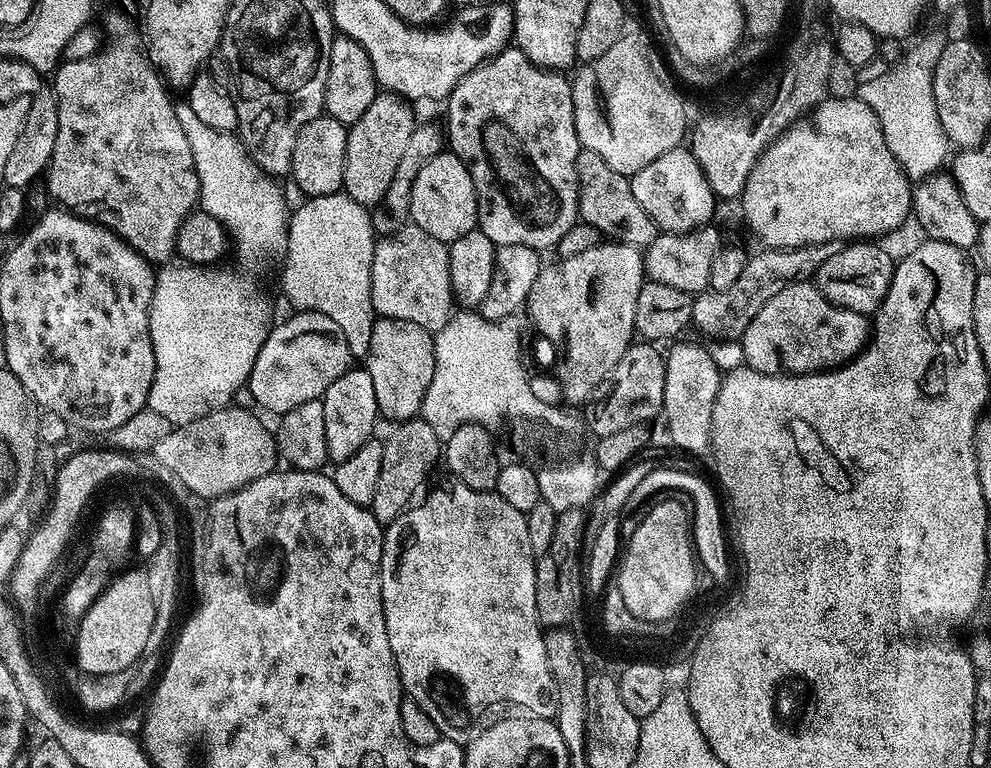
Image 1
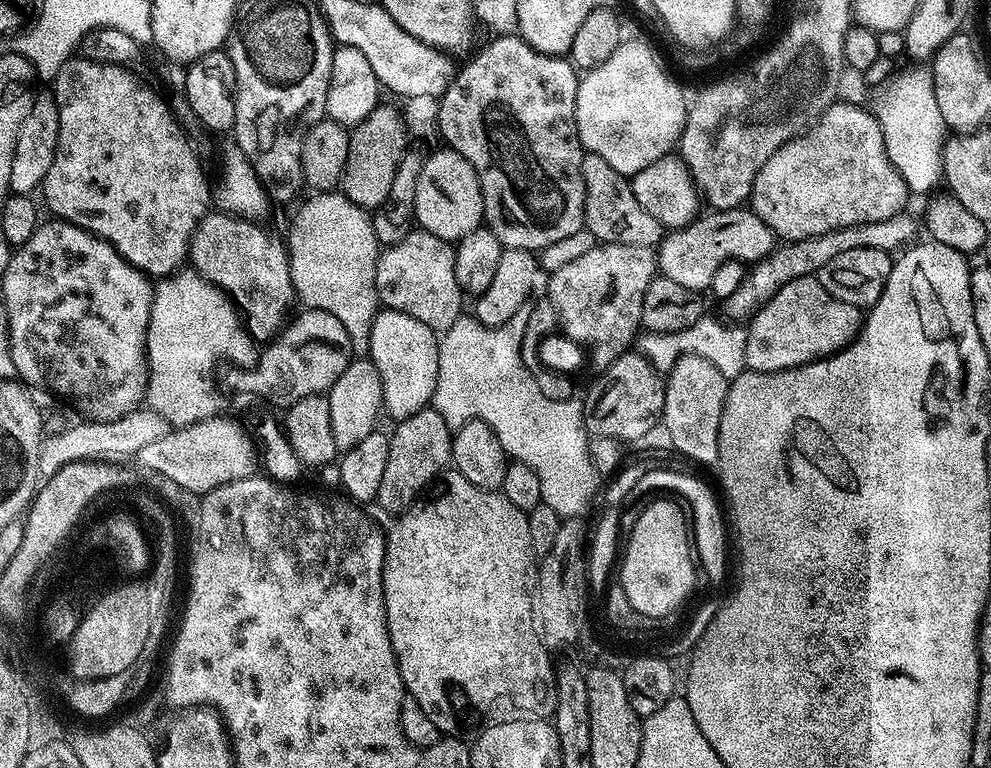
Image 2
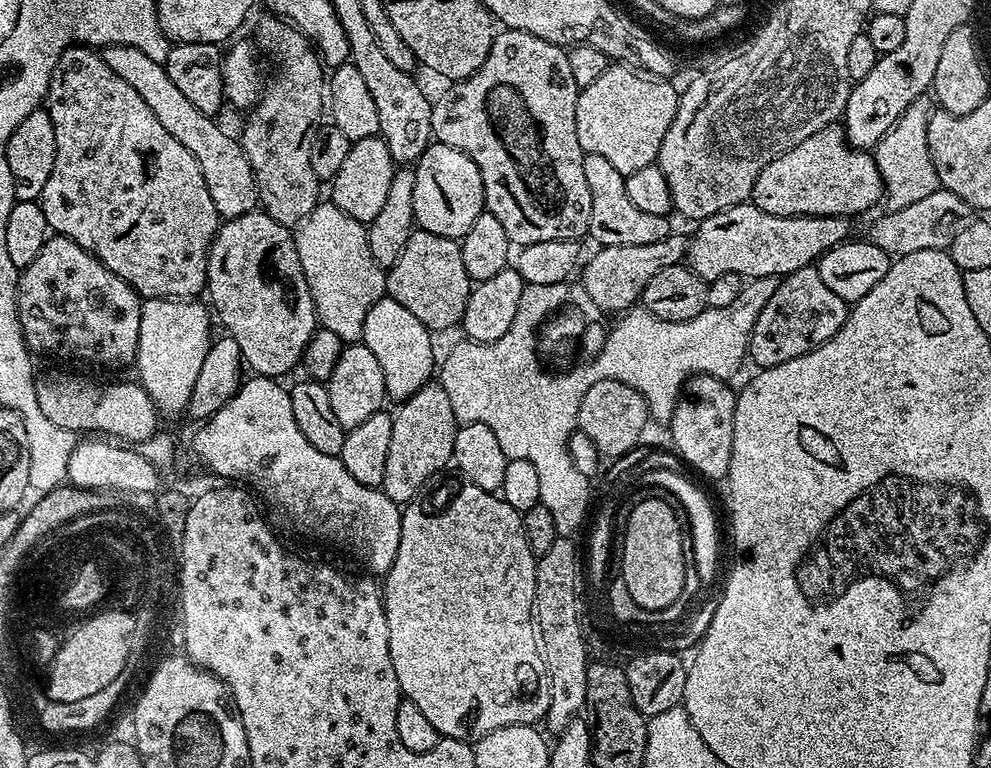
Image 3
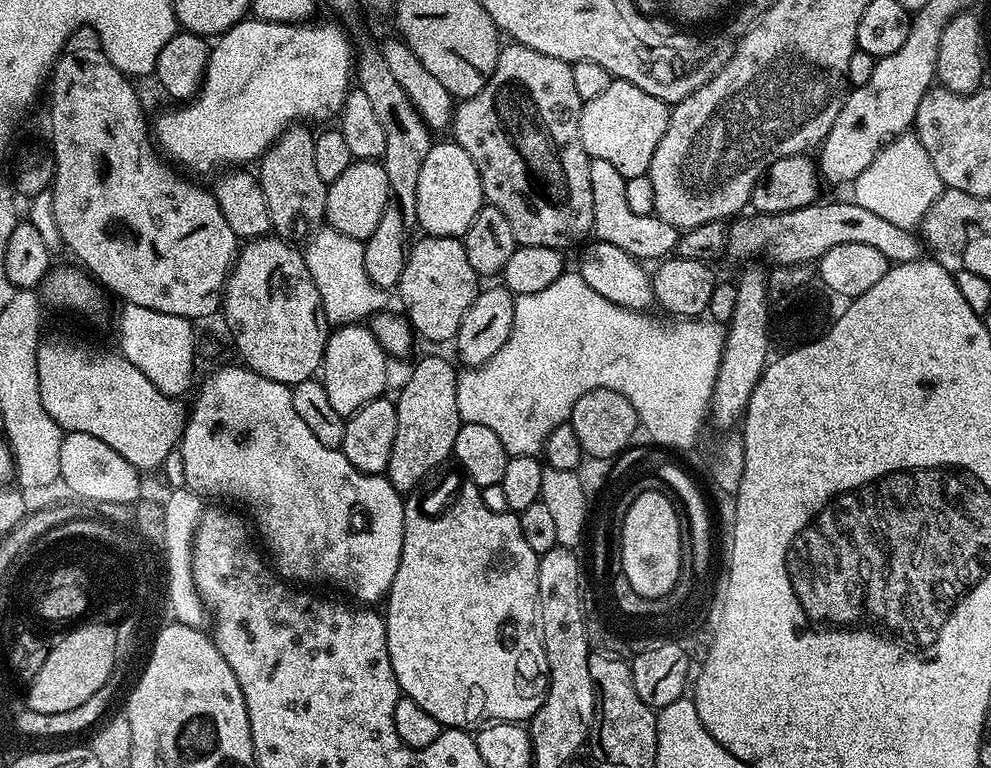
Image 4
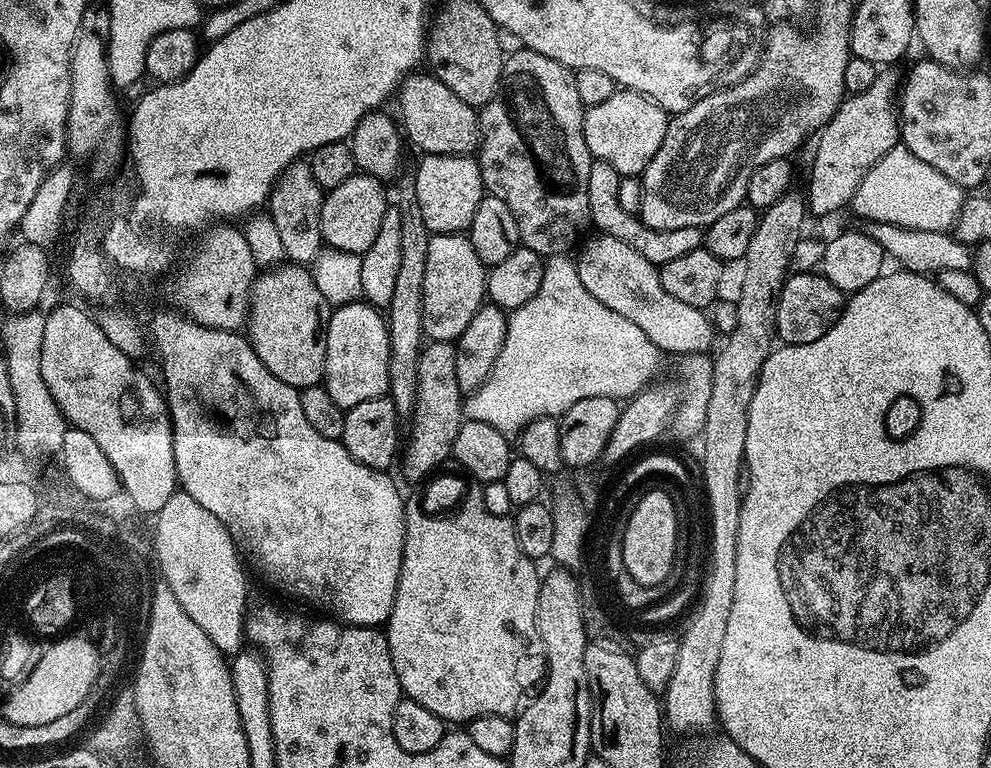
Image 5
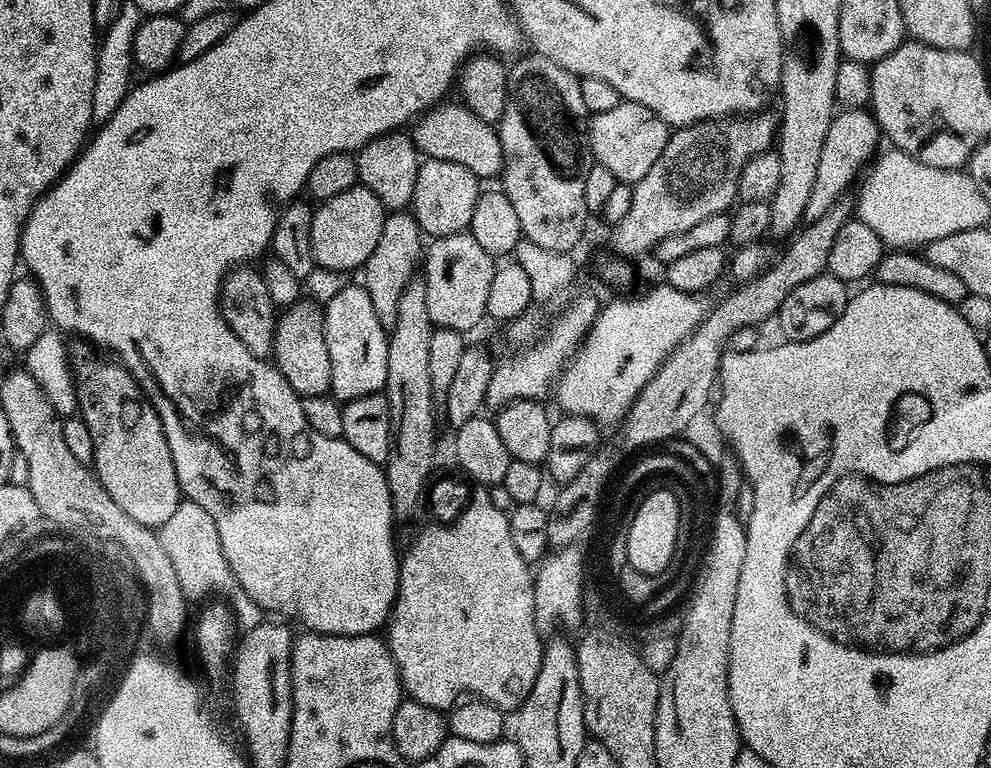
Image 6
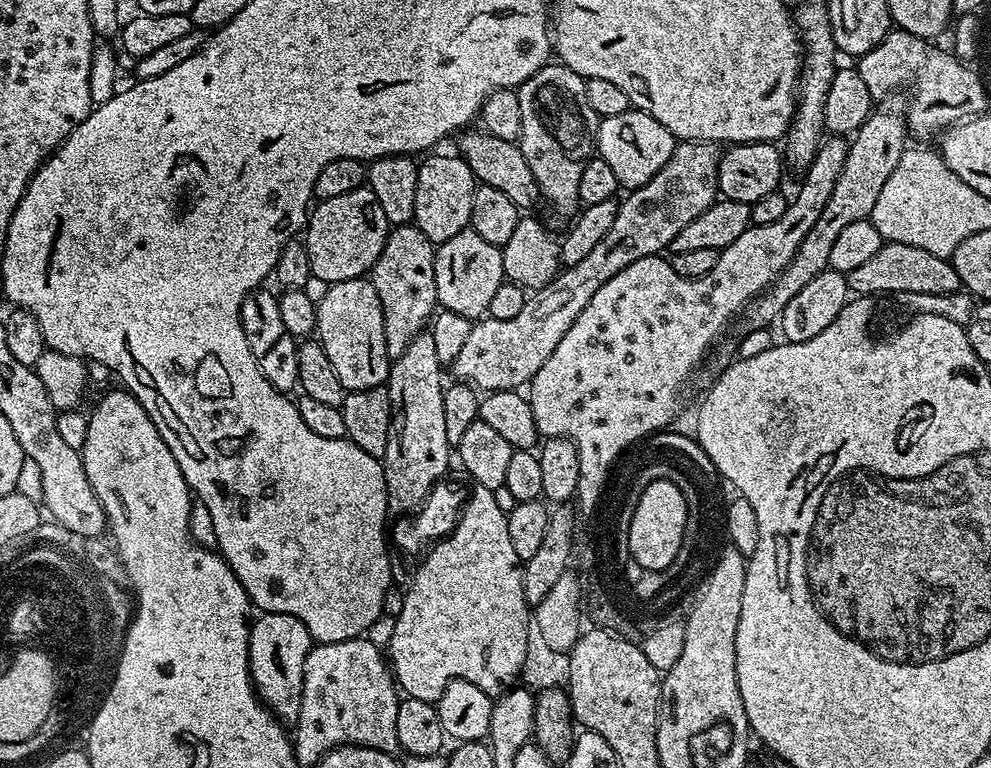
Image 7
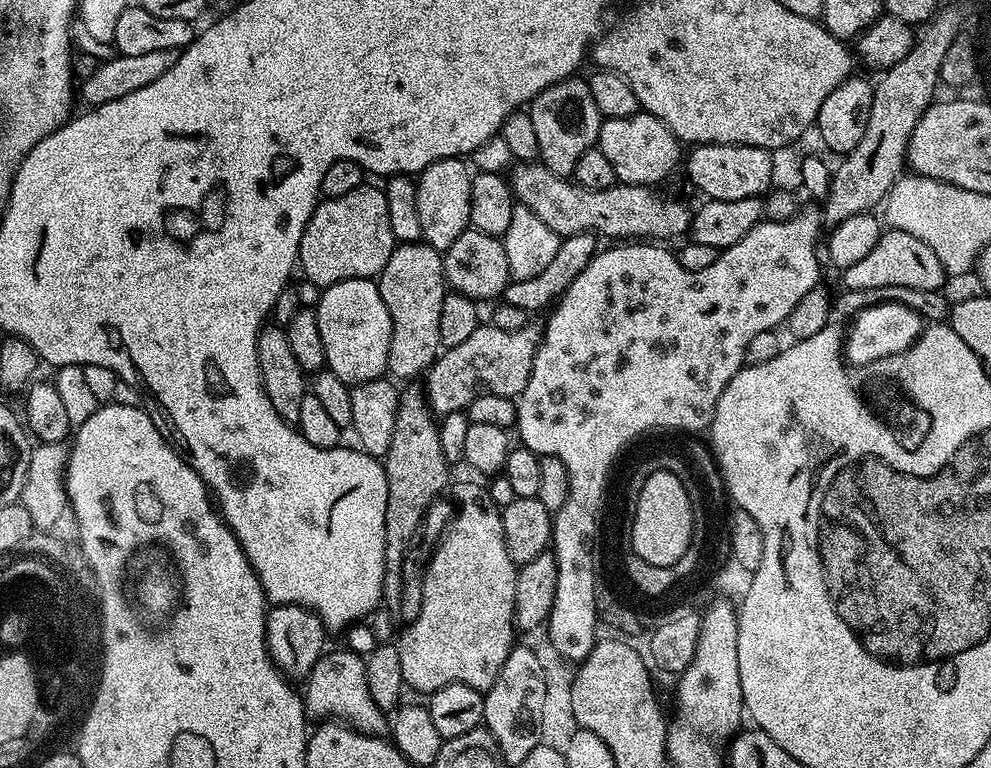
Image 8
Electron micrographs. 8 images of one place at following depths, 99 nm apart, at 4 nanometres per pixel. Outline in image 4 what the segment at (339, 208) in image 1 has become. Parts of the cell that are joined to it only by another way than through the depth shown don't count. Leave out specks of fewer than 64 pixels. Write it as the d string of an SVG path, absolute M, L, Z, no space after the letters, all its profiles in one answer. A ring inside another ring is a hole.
M324 226L312 233L303 254L310 270L310 278L314 278L314 286L318 286L318 298L322 298L322 310L326 310L329 325L358 324L389 307L389 293L374 286L374 282L370 282L370 276L366 274L364 246L361 241Z

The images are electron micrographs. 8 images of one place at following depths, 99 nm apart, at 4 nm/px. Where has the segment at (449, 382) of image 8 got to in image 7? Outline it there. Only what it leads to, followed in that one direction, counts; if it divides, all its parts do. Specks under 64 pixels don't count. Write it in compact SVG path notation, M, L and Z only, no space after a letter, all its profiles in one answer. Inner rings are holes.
M685 140L683 142L677 143L676 149L674 150L674 154L670 154L670 162L666 162L666 166L662 166L662 170L658 170L658 174L654 174L654 178L650 178L650 182L646 182L645 184L643 184L643 186L641 186L641 188L631 189L631 191L629 191L627 195L625 195L628 197L626 197L624 201L622 199L619 201L616 210L616 217L614 218L614 226L610 226L610 230L606 230L606 238L602 238L602 242L598 242L598 246L594 246L594 250L590 250L590 254L586 254L586 258L582 258L582 262L578 262L577 264L575 264L575 266L573 266L573 268L564 268L563 270L557 272L556 277L553 280L551 280L551 282L549 282L547 286L545 286L544 288L535 289L535 291L533 291L531 295L529 295L527 299L525 299L521 312L518 313L518 315L515 316L514 318L506 318L505 320L498 320L488 316L485 317L484 319L475 321L473 323L472 328L470 330L470 335L469 337L466 338L465 345L462 346L461 353L458 354L458 357L455 358L453 364L450 365L451 373L453 371L455 374L455 376L453 377L457 381L460 381L461 383L470 384L472 385L472 387L482 392L506 391L508 389L515 389L515 390L523 389L525 385L527 385L534 378L534 374L538 374L538 370L542 370L542 362L546 362L546 358L550 358L550 354L554 354L554 346L558 346L558 342L562 342L562 334L566 334L566 330L570 330L570 326L574 326L574 322L578 318L578 314L582 314L582 310L586 310L586 302L590 302L590 298L594 298L594 294L598 291L598 286L606 286L606 282L610 282L610 278L614 278L614 274L618 274L618 270L622 270L626 266L630 266L630 262L638 262L638 258L646 258L647 256L661 255L661 253L665 251L663 248L667 249L669 245L671 245L672 240L678 234L678 230L682 230L682 226L687 226L688 223L694 222L694 218L698 218L698 214L702 214L703 212L705 212L705 210L707 210L708 207L711 206L711 204L716 203L718 199L718 166L720 165L720 158L722 155L721 149L718 150L716 148L719 147L717 147L715 143L709 142L707 140Z

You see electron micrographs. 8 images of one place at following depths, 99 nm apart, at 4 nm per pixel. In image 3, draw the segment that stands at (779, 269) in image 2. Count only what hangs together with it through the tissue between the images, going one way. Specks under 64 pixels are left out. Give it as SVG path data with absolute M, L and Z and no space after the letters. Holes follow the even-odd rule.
M937 187L935 192L926 194L926 198L918 198L918 202L912 202L910 206L885 211L885 216L878 217L869 226L866 238L893 258L914 254L918 250L948 250L951 249L952 239L959 234L962 225L973 212L974 209L962 202L958 194Z

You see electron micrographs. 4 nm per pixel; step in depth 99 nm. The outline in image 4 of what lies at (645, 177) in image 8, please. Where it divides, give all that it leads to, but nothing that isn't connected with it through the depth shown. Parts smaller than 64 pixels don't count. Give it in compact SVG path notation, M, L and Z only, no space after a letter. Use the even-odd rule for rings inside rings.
M613 79L610 86L606 86L606 90L602 94L598 94L598 98L590 98L583 101L580 109L580 137L582 138L582 146L588 152L589 157L593 160L601 160L602 162L610 162L610 166L614 166L614 170L618 170L618 174L622 174L625 180L630 178L638 178L647 173L650 162L654 158L654 150L658 150L658 142L662 142L662 134L666 134L666 126L670 115L669 105L664 101L654 98L654 94L646 94L646 90L638 90L638 86L634 86L630 80Z

